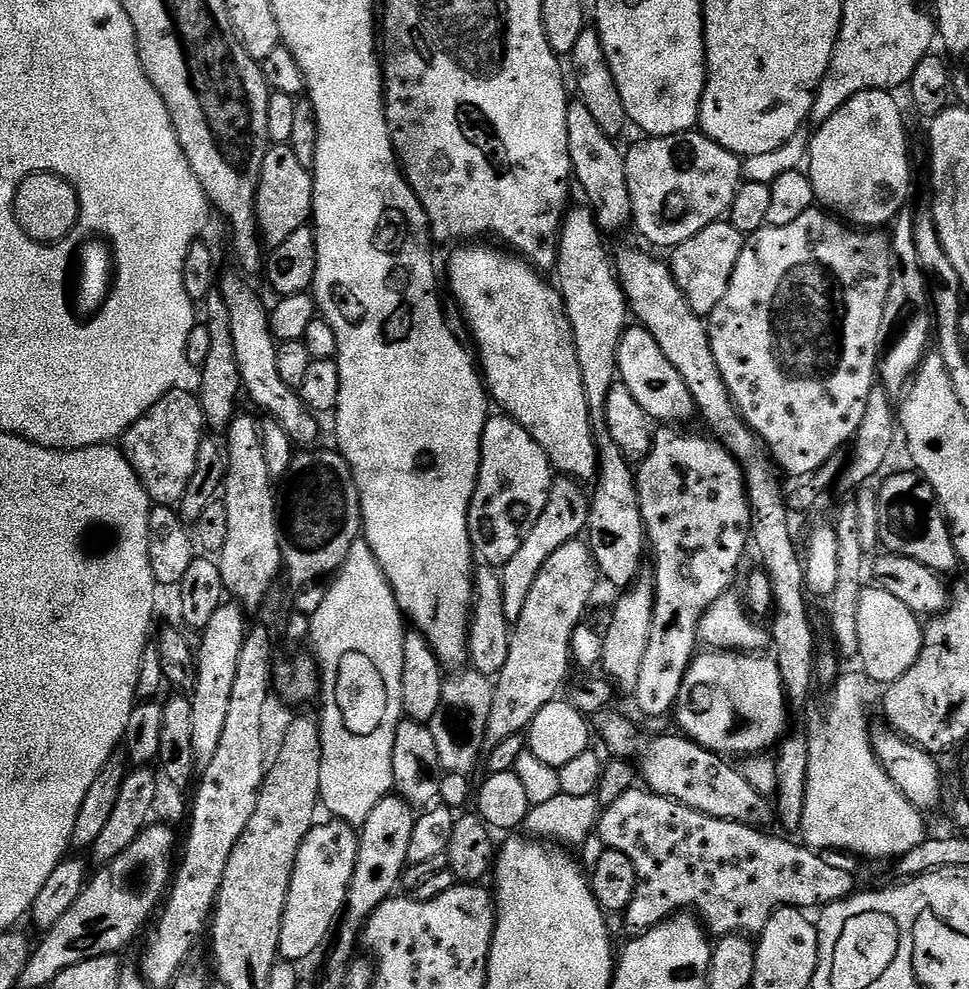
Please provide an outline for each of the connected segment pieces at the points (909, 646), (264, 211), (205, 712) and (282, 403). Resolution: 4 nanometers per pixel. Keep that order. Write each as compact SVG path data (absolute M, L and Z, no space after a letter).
M879 586L865 587L860 593L858 602L858 646L864 663L863 673L873 685L887 686L893 684L898 678L902 678L902 674L906 674L906 670L914 666L923 645L924 629L918 617L903 602L898 602L894 594L886 594L886 590L882 590Z
M272 144L269 147L266 158L262 162L262 174L258 182L258 194L256 195L256 225L260 228L261 241L269 249L282 246L290 234L302 230L312 219L312 199L314 198L314 186L310 169L298 162L294 150L289 144Z
M226 602L218 609L210 622L199 633L198 651L196 652L196 688L190 693L190 701L193 709L191 711L191 732L194 737L194 766L197 773L206 770L218 750L218 742L222 738L222 729L226 726L226 713L230 707L230 693L234 686L234 673L238 670L238 654L242 654L245 635L250 627L249 621L244 621L245 609L236 602Z
M234 272L224 273L218 282L218 290L226 302L230 315L230 330L233 331L234 354L238 361L238 370L241 387L245 395L273 420L277 421L292 439L293 445L300 450L308 450L320 434L319 420L301 402L297 391L286 386L278 375L277 341L274 340L269 330L268 313L266 304L260 300L253 286L243 275Z

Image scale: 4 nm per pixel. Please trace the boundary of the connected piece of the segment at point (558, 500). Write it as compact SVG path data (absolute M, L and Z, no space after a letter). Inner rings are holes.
M571 478L553 479L549 488L549 500L532 532L526 534L525 541L522 542L521 549L516 551L514 558L499 569L502 582L502 606L506 610L509 625L518 622L522 614L522 606L526 606L526 597L534 587L534 578L538 578L542 566L546 566L550 554L566 546L566 542L577 539L587 529L590 496L587 491L583 492L580 488L583 487Z

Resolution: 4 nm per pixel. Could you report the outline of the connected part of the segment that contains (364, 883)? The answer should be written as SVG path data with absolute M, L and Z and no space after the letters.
M389 794L382 802L378 802L378 806L374 806L374 810L370 810L370 814L364 819L364 826L358 832L360 845L354 874L348 887L348 903L338 928L340 941L337 942L336 949L332 952L332 961L328 964L330 971L339 973L353 959L352 951L355 950L356 944L358 948L358 933L368 923L373 910L382 906L382 902L389 899L395 893L392 891L398 888L400 876L408 864L410 834L414 834L416 818L417 813L412 805L395 794Z

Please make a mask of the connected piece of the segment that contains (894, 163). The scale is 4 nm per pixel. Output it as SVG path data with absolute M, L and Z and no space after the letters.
M888 90L859 92L857 96L851 96L810 136L806 175L812 180L817 201L829 213L864 230L876 230L881 226L891 225L892 221L905 211L908 187L912 184L912 164L908 161L908 132L904 129L904 116L892 96L895 95Z

